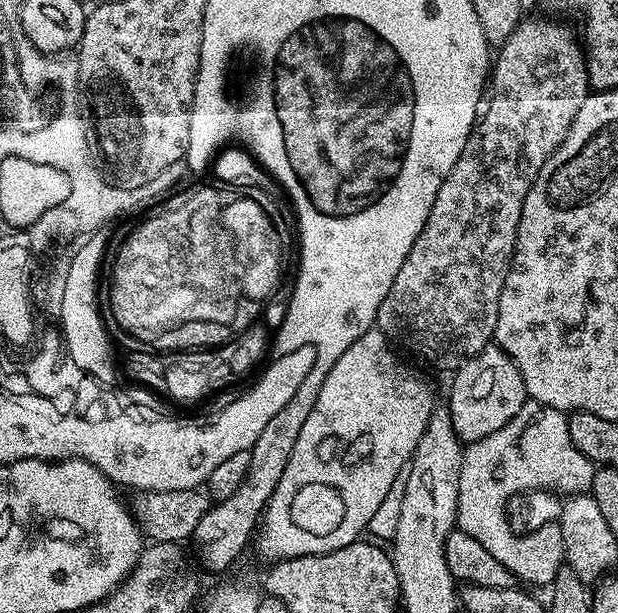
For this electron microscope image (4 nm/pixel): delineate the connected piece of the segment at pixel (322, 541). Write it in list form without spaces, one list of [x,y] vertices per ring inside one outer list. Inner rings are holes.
[[[373,326],[369,331],[361,333],[360,338],[351,342],[347,350],[343,350],[343,358],[331,366],[331,370],[325,376],[323,386],[317,395],[315,406],[311,406],[311,414],[303,425],[303,431],[299,433],[299,439],[295,441],[295,450],[291,450],[291,458],[287,461],[287,470],[283,470],[283,478],[279,478],[279,486],[275,486],[275,494],[271,494],[269,505],[265,507],[265,515],[259,524],[259,531],[255,536],[255,548],[263,559],[268,562],[278,560],[294,560],[300,556],[314,556],[331,550],[339,550],[348,544],[358,543],[361,531],[377,516],[377,511],[385,504],[385,499],[393,492],[393,487],[398,487],[407,465],[415,454],[415,446],[419,446],[419,438],[423,438],[423,430],[427,430],[431,414],[435,410],[433,404],[433,392],[400,360],[393,356],[394,349],[390,341],[386,340],[380,328]]]

